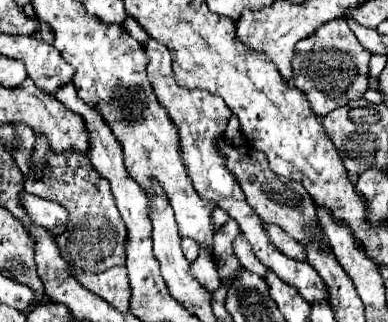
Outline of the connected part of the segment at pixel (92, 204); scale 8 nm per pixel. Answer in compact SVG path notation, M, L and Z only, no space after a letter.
M44 138L36 140L32 162L46 160L44 174L40 180L34 178L30 172L24 178L24 190L32 192L40 198L48 198L52 202L58 202L64 206L70 214L68 218L68 230L58 236L58 244L62 250L62 258L72 262L72 266L88 270L88 272L104 272L112 266L124 266L124 246L126 246L126 226L118 214L118 208L114 204L110 184L106 178L102 178L94 166L90 164L90 158L76 152L66 154L52 154L44 142Z

